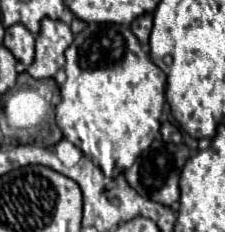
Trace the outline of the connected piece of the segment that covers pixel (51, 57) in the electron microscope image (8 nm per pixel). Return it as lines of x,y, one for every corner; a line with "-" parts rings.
44,17
40,21
40,33
36,35
36,55
28,73
34,79
54,77
64,67
64,51
72,43
74,35
64,21

